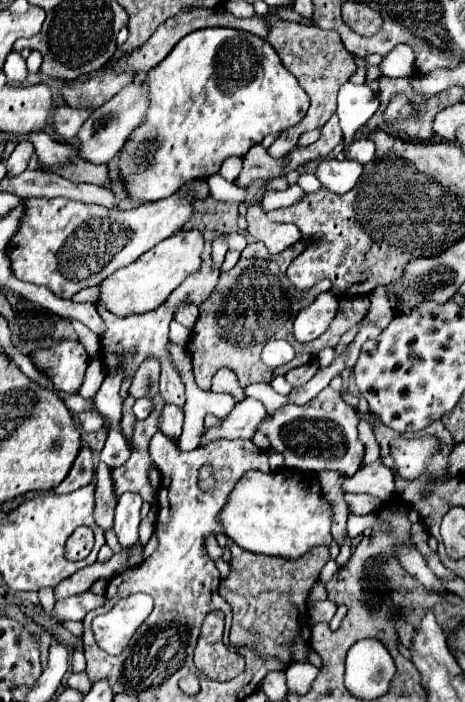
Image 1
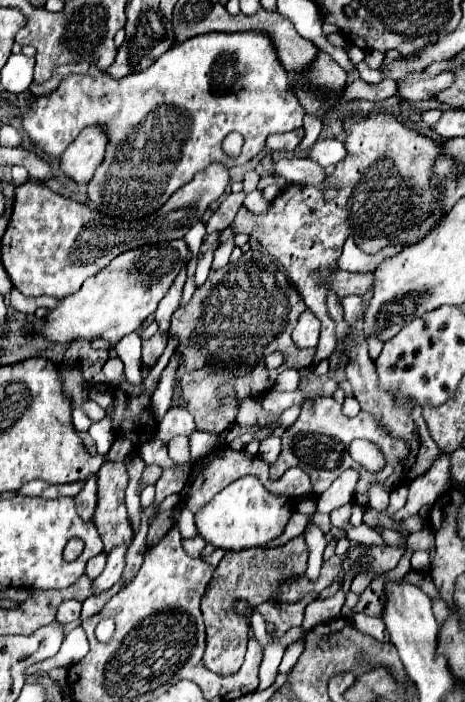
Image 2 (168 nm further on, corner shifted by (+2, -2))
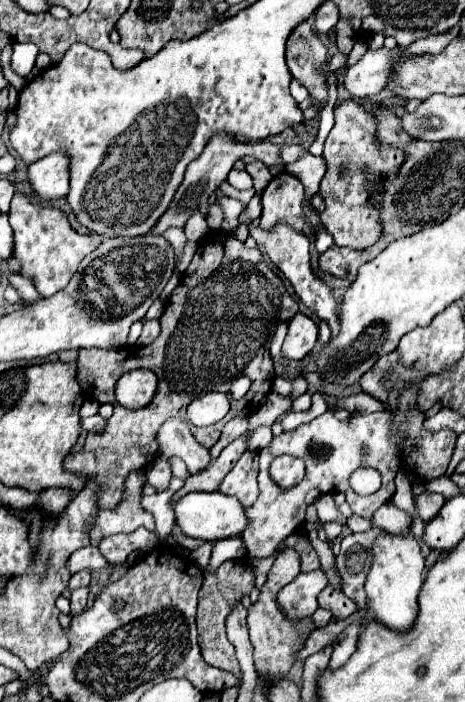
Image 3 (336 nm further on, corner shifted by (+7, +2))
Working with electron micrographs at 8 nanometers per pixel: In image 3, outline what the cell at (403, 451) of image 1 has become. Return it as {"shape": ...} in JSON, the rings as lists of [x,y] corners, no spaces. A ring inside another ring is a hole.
{"shape":[[[328,410],[322,416],[318,416],[316,420],[312,420],[310,424],[298,426],[290,432],[282,432],[280,436],[274,436],[272,442],[260,450],[260,474],[258,474],[260,496],[250,508],[246,508],[248,528],[242,534],[242,538],[246,538],[244,542],[248,548],[248,556],[266,558],[266,556],[274,554],[278,544],[302,526],[306,506],[312,504],[312,500],[318,498],[320,494],[328,494],[328,492],[336,492],[336,490],[344,492],[346,502],[350,504],[354,514],[358,514],[366,520],[372,520],[372,514],[382,504],[386,504],[395,493],[394,479],[399,466],[398,438],[396,438],[396,434],[392,434],[392,414],[386,410],[374,412],[370,416],[368,414],[352,414],[352,418],[348,418],[344,422],[338,420],[332,410]],[[280,454],[290,454],[290,456],[302,458],[306,462],[304,480],[298,486],[288,488],[288,490],[276,486],[268,474],[270,462]],[[360,466],[372,466],[380,474],[384,474],[382,488],[376,491],[376,494],[358,496],[350,488],[348,476]]]}

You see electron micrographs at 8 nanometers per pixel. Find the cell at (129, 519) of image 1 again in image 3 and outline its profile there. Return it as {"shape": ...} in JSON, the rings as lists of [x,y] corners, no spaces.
{"shape":[[[88,588],[74,590],[70,596],[70,616],[76,616],[82,610],[86,610],[86,600],[88,600]]]}

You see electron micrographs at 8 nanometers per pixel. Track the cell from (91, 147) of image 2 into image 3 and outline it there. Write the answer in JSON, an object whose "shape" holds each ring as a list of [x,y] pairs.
{"shape":[[[50,154],[28,166],[28,182],[42,200],[54,200],[68,194],[68,156]]]}

